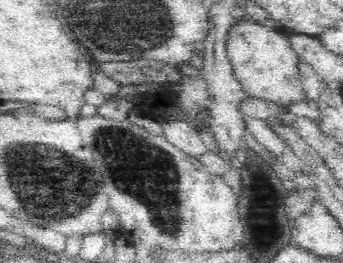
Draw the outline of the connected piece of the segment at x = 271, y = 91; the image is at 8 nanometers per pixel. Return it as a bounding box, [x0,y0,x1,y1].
[227,22,306,107]

